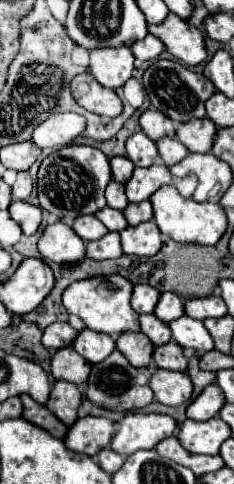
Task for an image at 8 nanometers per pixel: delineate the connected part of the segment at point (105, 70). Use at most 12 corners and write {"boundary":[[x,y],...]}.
{"boundary":[[130,47],[90,51],[90,73],[110,89],[134,71]]}

